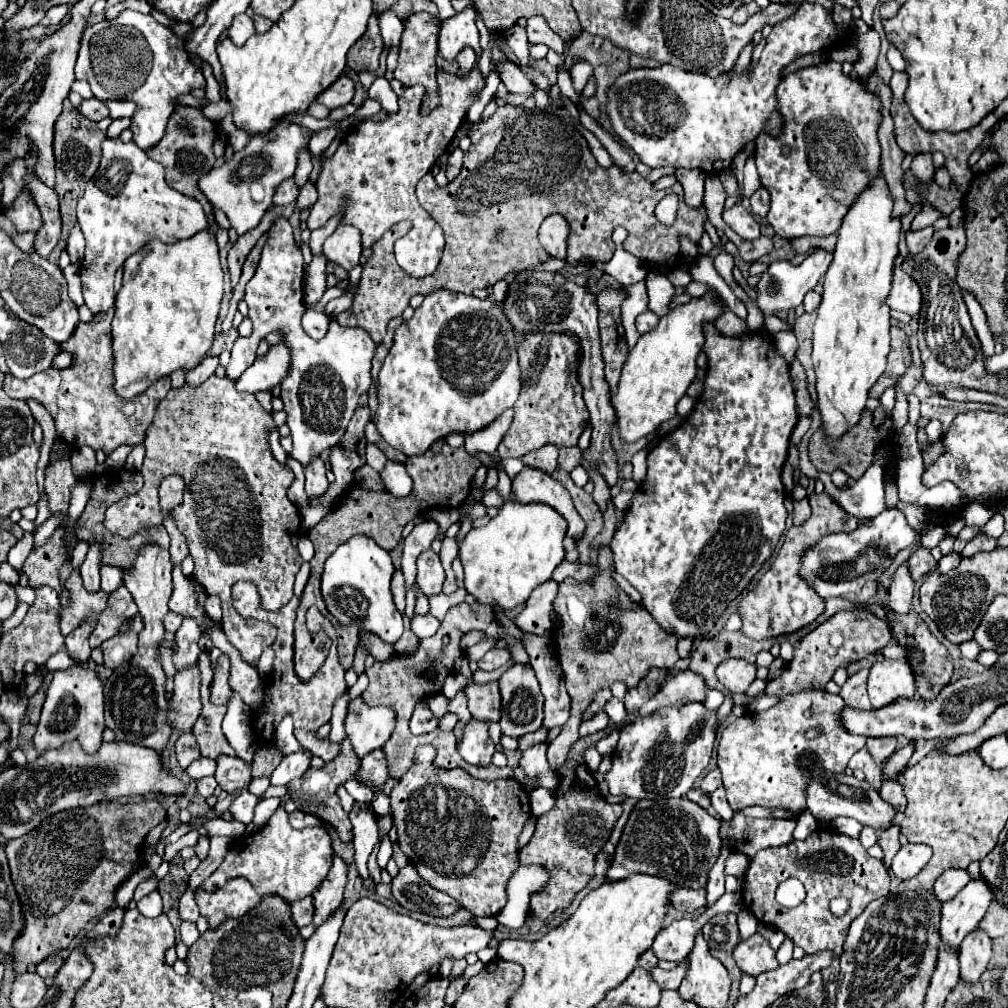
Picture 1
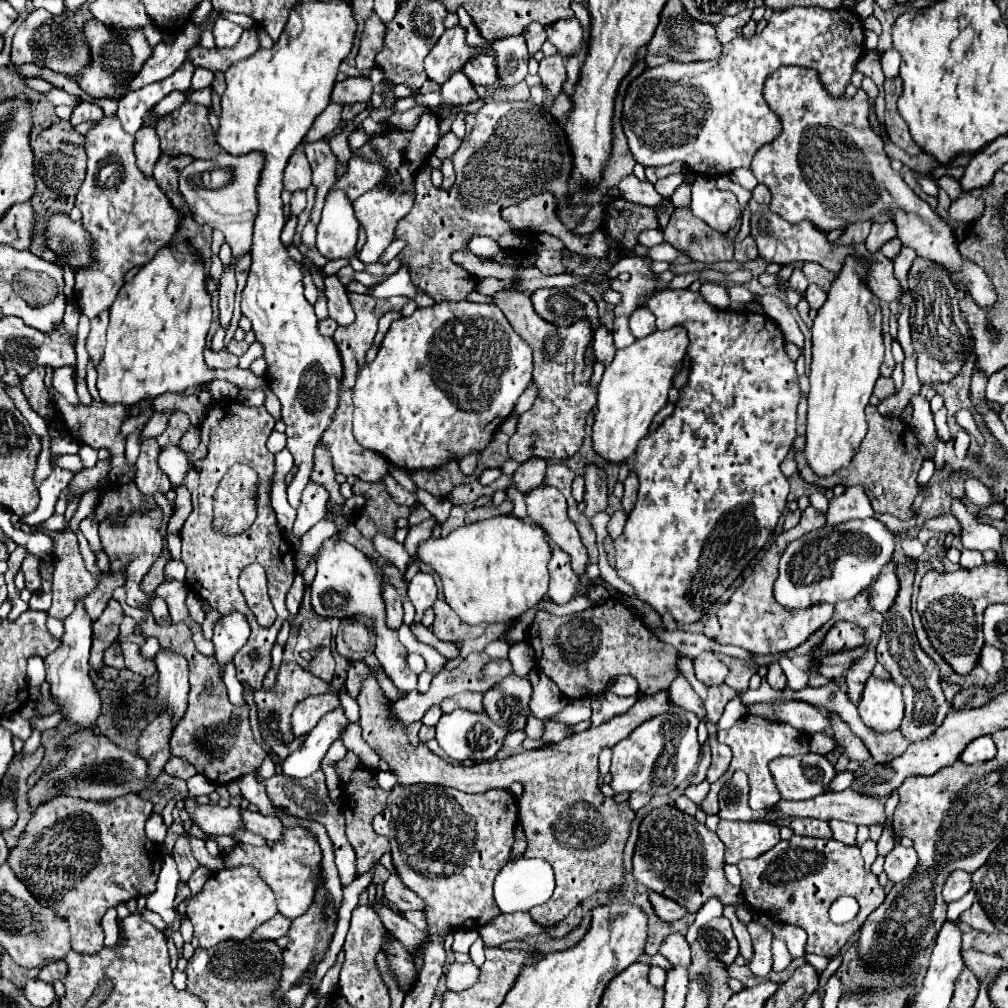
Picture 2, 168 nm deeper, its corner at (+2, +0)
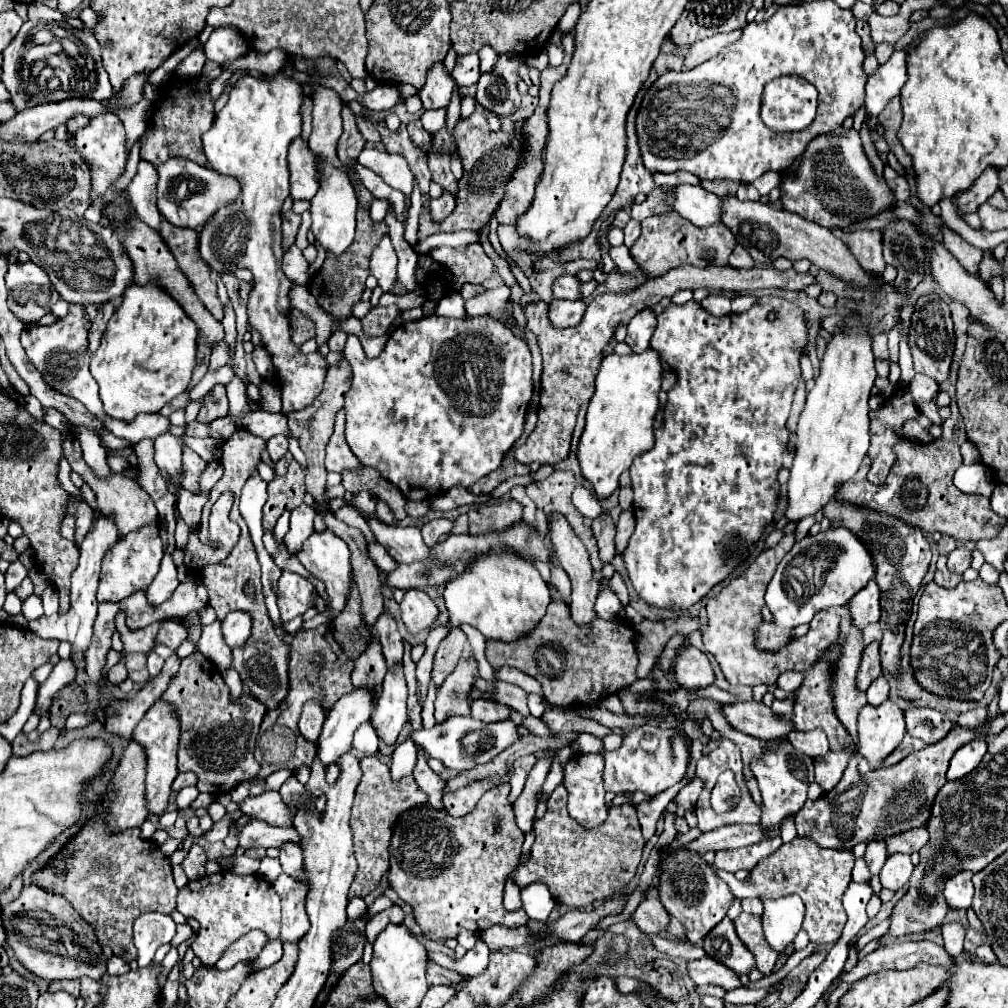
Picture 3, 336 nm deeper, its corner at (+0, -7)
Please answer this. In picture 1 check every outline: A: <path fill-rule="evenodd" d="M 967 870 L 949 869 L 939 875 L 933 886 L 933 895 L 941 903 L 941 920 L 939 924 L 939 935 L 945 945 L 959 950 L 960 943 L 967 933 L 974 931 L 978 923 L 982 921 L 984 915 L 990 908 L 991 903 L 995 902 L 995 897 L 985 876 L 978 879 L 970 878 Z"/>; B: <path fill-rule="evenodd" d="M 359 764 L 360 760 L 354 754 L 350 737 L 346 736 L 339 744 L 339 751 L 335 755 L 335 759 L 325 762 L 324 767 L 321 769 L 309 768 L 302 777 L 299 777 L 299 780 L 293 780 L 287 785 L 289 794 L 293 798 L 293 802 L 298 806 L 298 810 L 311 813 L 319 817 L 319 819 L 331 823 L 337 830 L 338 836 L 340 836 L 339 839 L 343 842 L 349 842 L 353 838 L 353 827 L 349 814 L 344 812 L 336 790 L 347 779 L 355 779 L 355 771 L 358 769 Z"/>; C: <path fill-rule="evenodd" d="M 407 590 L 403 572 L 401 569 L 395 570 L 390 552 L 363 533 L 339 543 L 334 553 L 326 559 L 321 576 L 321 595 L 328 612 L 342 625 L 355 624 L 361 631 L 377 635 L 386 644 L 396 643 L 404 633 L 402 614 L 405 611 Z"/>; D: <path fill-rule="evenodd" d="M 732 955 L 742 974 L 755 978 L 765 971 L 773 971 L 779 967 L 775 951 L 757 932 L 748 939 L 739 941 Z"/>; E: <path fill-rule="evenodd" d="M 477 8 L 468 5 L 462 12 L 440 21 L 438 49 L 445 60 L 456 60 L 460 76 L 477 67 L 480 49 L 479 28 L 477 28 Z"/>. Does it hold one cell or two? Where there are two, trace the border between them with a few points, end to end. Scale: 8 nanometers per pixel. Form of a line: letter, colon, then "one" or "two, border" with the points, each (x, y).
A: two, border (971, 880), (952, 898), (945, 900), (941, 904)
B: one
C: two, border (395, 570), (391, 576), (390, 590), (393, 603), (401, 614)
D: one
E: two, border (477, 51), (471, 46), (466, 45), (457, 53), (454, 57), (455, 59)

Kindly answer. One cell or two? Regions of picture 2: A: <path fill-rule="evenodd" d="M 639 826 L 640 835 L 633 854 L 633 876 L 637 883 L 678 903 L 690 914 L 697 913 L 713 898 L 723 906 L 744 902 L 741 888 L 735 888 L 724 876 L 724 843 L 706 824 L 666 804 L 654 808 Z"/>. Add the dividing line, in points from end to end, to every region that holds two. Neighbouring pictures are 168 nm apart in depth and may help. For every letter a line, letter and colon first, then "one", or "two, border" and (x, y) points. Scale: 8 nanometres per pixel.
A: one

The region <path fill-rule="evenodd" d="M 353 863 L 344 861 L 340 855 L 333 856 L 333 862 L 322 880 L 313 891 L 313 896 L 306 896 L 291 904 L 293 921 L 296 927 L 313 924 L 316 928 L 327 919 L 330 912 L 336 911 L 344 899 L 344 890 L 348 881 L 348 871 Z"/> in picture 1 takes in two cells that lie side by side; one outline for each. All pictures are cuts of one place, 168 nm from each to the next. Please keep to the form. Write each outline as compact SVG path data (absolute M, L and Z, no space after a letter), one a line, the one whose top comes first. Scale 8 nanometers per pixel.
M340 855L333 856L333 862L322 880L322 883L313 891L314 918L312 924L318 928L330 912L336 911L344 899L344 890L348 881L348 871L353 863L344 861Z
M306 896L291 904L293 921L296 927L304 927L312 924L314 918L314 898Z

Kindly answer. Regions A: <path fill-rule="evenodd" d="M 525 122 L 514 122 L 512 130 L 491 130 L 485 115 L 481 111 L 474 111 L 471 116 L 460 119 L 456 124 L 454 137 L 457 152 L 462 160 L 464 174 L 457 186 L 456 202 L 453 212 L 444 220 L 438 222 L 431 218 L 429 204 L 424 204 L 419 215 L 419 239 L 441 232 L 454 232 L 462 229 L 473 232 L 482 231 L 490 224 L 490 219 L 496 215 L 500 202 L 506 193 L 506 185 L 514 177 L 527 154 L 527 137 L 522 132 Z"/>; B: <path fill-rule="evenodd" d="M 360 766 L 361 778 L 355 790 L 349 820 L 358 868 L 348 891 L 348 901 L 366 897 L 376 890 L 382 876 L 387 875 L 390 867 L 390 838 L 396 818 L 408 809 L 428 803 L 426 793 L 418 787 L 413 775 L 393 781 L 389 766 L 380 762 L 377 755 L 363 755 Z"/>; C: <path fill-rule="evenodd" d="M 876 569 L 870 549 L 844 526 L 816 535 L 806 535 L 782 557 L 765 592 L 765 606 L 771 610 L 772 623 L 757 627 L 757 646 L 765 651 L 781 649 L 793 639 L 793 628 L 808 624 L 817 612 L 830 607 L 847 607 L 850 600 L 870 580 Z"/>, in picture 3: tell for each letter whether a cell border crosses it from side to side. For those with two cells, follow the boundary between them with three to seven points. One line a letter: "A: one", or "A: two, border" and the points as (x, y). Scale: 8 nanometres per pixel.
A: one
B: one
C: one

